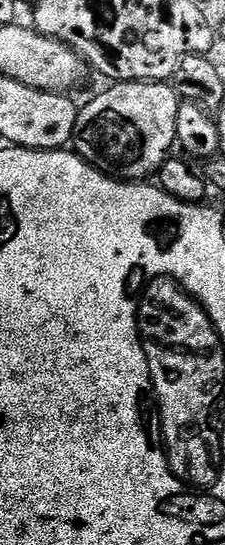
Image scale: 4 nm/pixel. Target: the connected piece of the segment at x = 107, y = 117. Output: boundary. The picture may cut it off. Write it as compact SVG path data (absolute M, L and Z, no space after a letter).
M126 80L113 83L100 92L88 105L76 113L74 151L87 164L93 164L99 172L115 176L118 180L147 181L159 173L171 148L176 144L178 110L182 101L171 83L158 80Z

